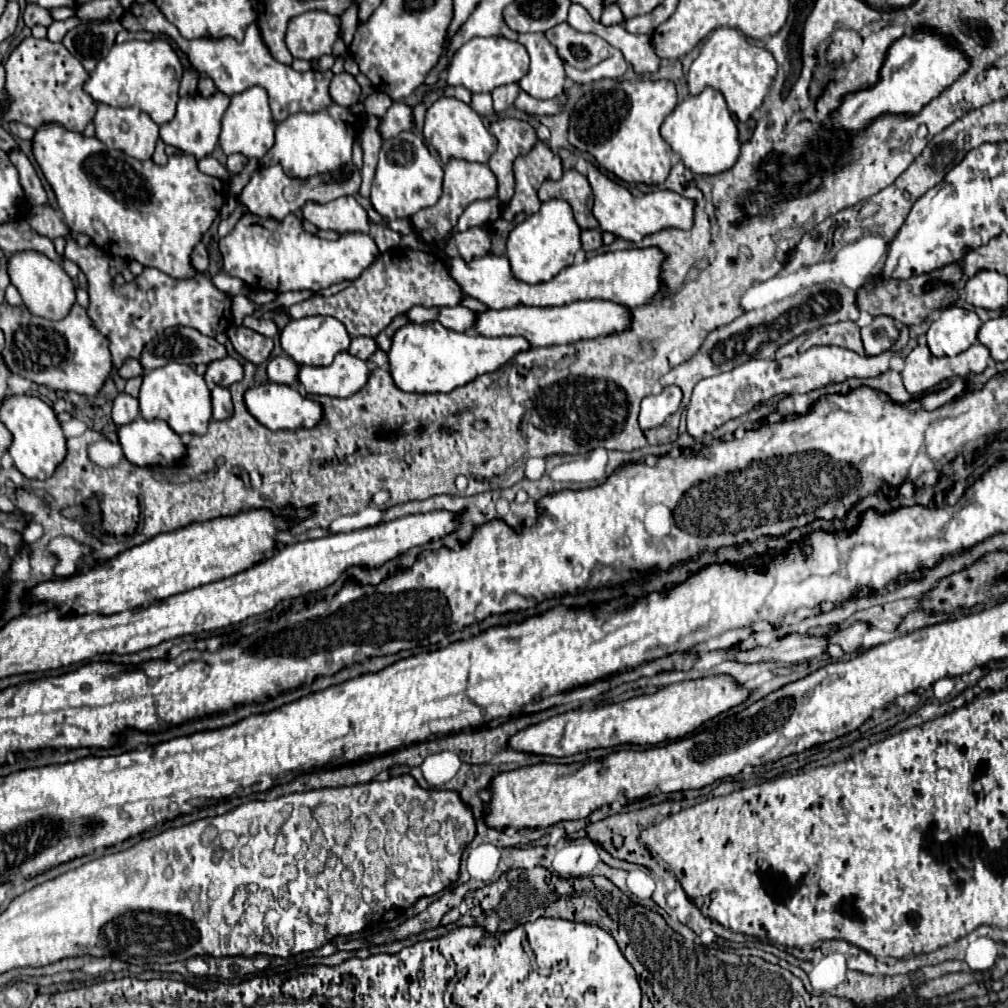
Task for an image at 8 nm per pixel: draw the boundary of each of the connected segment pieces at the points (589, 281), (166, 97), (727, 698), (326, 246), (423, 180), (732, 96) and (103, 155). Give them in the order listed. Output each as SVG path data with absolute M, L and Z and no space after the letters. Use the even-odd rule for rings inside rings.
M632 248L632 250L616 250L616 252L604 252L596 254L582 264L572 264L564 268L554 280L546 284L530 286L522 280L514 280L514 274L510 272L510 262L506 256L494 256L486 254L484 258L474 258L472 262L466 262L462 258L448 260L448 268L452 278L462 286L462 290L484 302L488 308L502 310L512 306L562 306L576 300L612 300L618 304L626 304L630 308L650 304L656 296L656 292L662 290L662 262L666 260L666 254L660 248Z
M130 40L124 44L114 44L108 56L96 64L90 80L84 84L84 92L90 94L98 104L110 104L116 108L142 108L142 112L146 112L156 124L166 124L176 114L180 78L182 62L168 42Z
M716 674L698 680L686 680L656 690L654 694L636 696L630 700L598 706L592 710L572 710L556 714L540 724L520 730L510 738L512 750L524 750L532 754L572 756L592 748L614 748L620 744L660 744L666 740L678 740L700 728L704 722L718 714L742 704L752 690L738 684L728 674Z
M244 214L234 232L220 240L224 272L240 278L254 290L322 290L342 280L356 280L378 256L376 242L362 232L342 234L338 240L322 240L308 234L296 214L284 220L264 220L256 214Z
M400 132L384 142L372 184L370 202L386 218L412 218L422 208L430 208L442 194L442 162L430 154L424 140L414 132Z
M718 28L704 42L700 56L692 62L688 72L688 88L692 96L702 92L706 86L716 88L726 98L732 114L736 114L740 122L746 122L752 116L752 112L762 106L774 76L776 76L776 60L768 50L748 44L748 40L734 28ZM738 50L746 50L750 54L752 62L748 66L742 66L738 62Z
M48 124L36 130L34 156L56 192L70 234L88 234L108 256L122 256L126 262L138 260L142 266L158 268L172 278L194 278L198 274L190 264L190 252L212 226L224 204L224 182L200 172L198 158L190 154L174 154L164 166L158 166L152 160L134 160L116 150L116 160L110 160L110 150L100 140L70 132L58 124Z

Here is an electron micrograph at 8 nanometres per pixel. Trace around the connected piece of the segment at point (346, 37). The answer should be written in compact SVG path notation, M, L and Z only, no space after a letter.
M354 2L354 4L340 16L340 20L342 20L342 40L346 42L346 46L350 46L352 36L354 36L356 26L358 26L358 4Z

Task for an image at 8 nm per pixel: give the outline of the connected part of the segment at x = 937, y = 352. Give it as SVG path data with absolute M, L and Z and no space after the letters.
M960 306L944 308L928 328L928 348L934 356L956 356L976 344L982 320Z

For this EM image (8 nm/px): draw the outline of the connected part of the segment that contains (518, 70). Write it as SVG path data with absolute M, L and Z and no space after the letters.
M472 38L452 58L446 74L450 86L464 86L470 92L492 92L498 86L518 82L530 68L530 56L518 42L506 38Z

